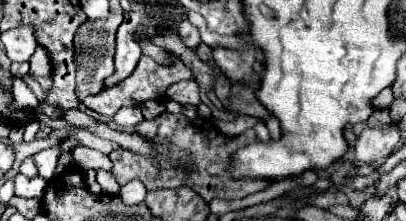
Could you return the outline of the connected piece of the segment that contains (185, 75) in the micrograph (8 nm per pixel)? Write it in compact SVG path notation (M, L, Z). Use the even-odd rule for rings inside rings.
M170 53L170 59L172 59L170 65L160 65L160 63L156 63L152 57L142 55L140 61L138 61L138 65L136 65L136 69L134 69L134 73L132 73L132 77L124 79L122 83L118 83L118 85L114 85L114 87L102 89L98 95L86 97L86 99L84 99L84 105L86 105L88 109L100 113L100 115L112 117L118 109L122 109L122 107L126 107L126 105L140 105L140 103L150 101L150 99L154 99L154 101L164 101L164 99L166 99L166 89L168 89L172 83L184 81L184 79L194 79L194 73L190 71L190 67L186 67L186 65L182 63L180 57L176 57L176 55Z

